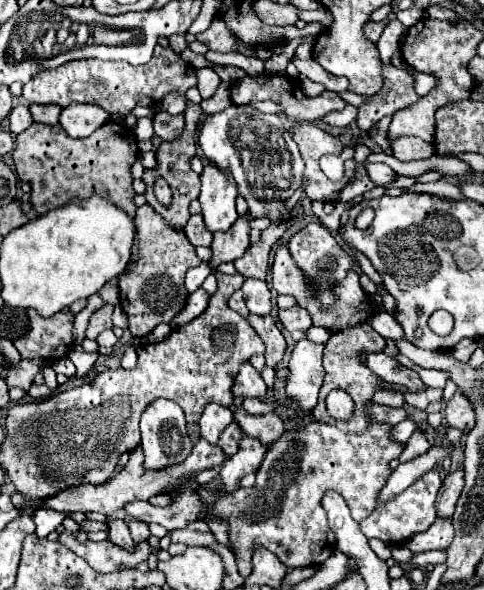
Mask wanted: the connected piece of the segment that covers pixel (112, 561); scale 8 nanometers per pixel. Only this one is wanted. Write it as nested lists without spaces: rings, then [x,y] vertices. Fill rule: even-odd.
[[[63,532],[59,536],[59,542],[63,546],[67,546],[69,550],[73,550],[77,556],[85,558],[89,562],[91,568],[99,570],[99,572],[119,572],[121,566],[127,570],[135,570],[137,564],[141,564],[143,560],[149,558],[149,544],[141,542],[135,546],[133,552],[113,544],[113,542],[87,542],[87,544],[79,544],[71,532]]]

